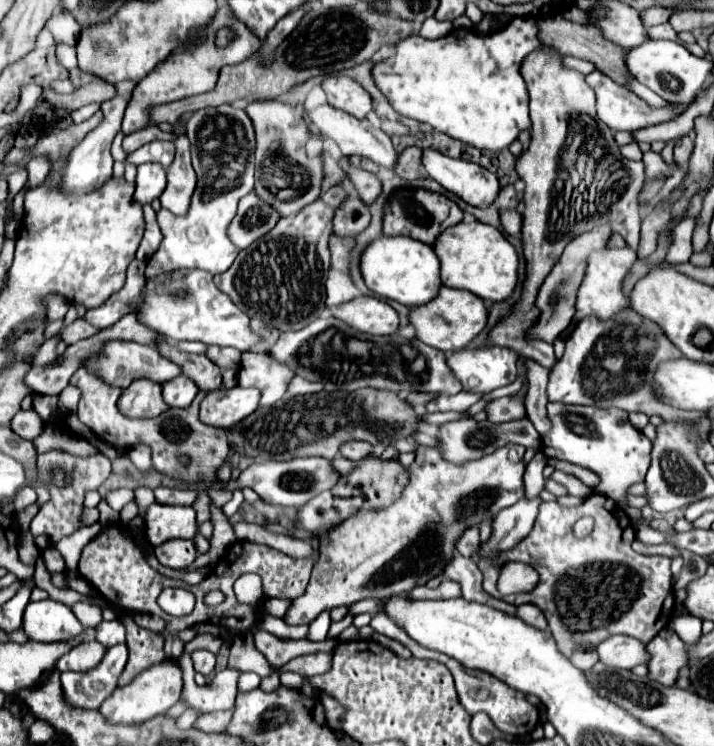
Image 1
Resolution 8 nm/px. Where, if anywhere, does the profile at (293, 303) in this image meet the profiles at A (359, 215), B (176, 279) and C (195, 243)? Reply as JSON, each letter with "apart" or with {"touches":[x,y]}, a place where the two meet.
{"A":{"touches":[336,211]},"B":{"touches":[231,299]},"C":{"touches":[229,266]}}

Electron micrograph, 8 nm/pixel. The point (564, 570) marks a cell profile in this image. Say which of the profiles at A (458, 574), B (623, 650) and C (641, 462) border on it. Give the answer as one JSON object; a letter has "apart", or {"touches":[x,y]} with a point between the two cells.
{"A":{"touches":[486,590]},"B":{"touches":[622,634]},"C":{"touches":[606,496]}}

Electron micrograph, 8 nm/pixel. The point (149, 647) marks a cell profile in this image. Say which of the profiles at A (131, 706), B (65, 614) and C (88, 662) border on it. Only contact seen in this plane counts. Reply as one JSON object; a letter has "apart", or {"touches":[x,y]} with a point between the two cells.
{"A":{"touches":[141,672]},"B":"apart","C":"apart"}

